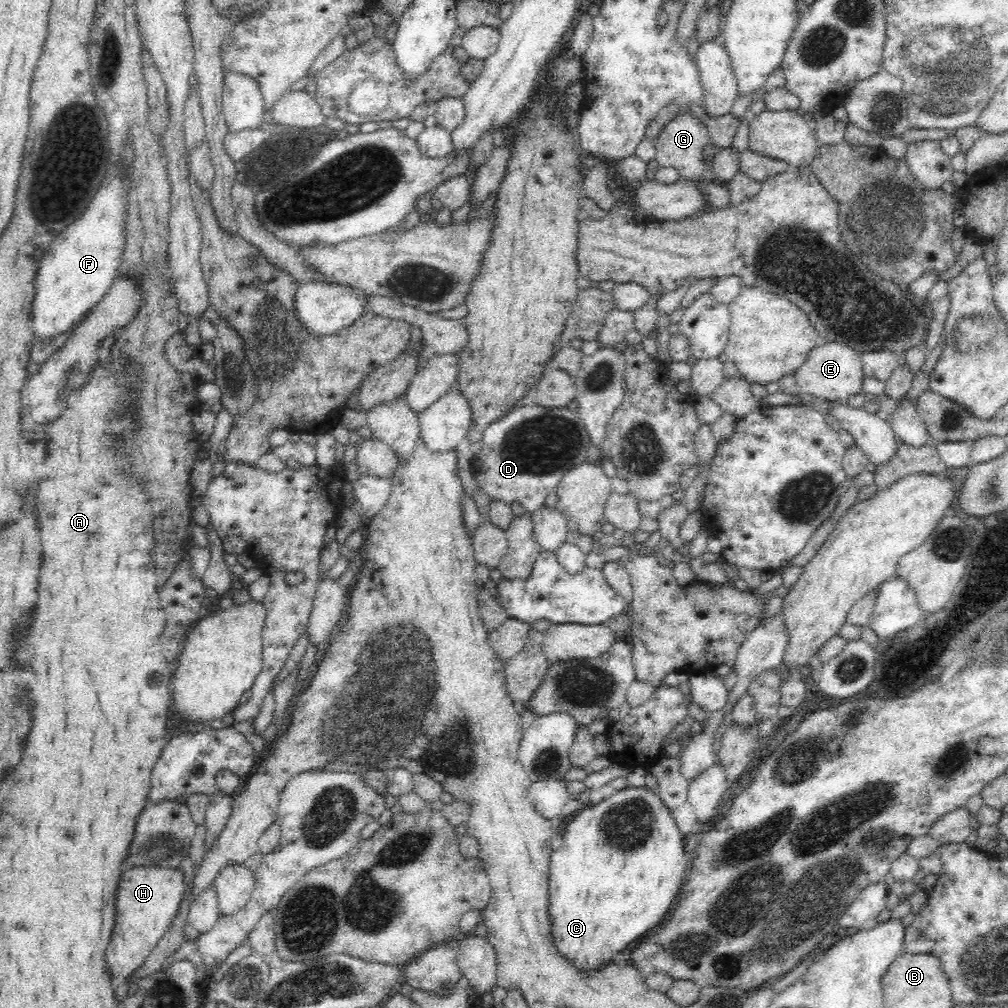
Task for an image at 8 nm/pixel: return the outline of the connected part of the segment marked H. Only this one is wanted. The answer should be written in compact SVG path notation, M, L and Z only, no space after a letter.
M160 865L139 866L132 870L126 870L118 882L116 890L116 920L110 944L106 948L106 971L111 977L128 978L151 953L157 942L166 934L172 925L172 920L178 912L178 906L182 902L184 888L184 877L179 869L170 869Z

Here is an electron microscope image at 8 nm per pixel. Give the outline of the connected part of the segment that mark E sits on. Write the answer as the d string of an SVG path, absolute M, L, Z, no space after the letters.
M822 341L808 352L808 358L794 370L795 384L802 395L811 395L817 400L846 402L850 396L861 392L863 366L861 355L839 342Z

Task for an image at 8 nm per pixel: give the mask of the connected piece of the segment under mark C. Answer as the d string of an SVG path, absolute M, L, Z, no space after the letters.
M624 788L618 790L609 798L598 804L586 804L574 815L572 820L567 822L566 832L562 834L562 844L552 851L549 864L549 903L548 914L552 921L552 934L556 940L556 946L564 956L584 970L596 970L604 962L611 960L614 952L622 952L628 943L634 942L638 936L644 936L648 930L654 928L667 916L672 900L679 894L683 881L686 879L686 855L684 853L684 836L680 832L675 818L671 815L670 809L664 804L661 796L642 788Z

